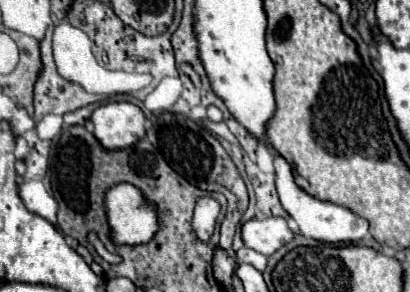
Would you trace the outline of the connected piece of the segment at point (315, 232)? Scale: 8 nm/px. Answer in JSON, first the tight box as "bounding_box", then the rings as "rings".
{"bounding_box":[270,147,368,243],"rings":[[[270,147],[270,153],[274,155],[274,167],[276,167],[276,189],[280,195],[282,207],[288,211],[288,215],[298,223],[298,229],[304,237],[316,239],[322,243],[356,243],[368,233],[368,221],[354,215],[350,209],[334,205],[334,203],[324,203],[316,197],[310,197],[304,193],[292,177],[292,167]]]}

